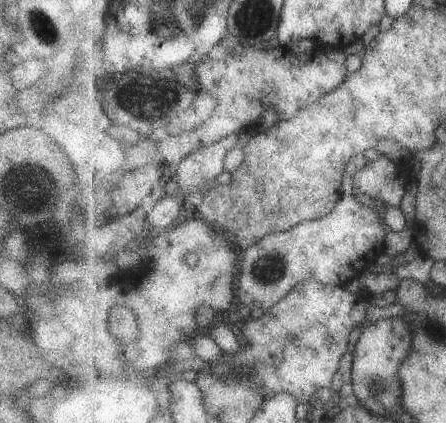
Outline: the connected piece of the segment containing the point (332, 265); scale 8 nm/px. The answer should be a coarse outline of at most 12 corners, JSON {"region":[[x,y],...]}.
{"region":[[372,205],[245,250],[241,303],[265,314],[309,279],[358,286],[385,253]]}

